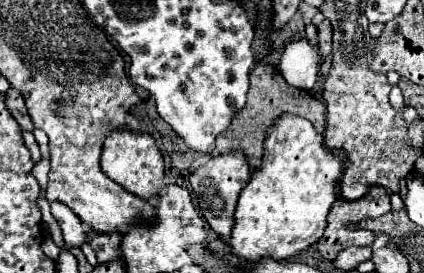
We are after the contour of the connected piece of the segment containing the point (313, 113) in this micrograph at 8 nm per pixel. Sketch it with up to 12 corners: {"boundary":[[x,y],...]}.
{"boundary":[[255,64],[247,104],[215,142],[261,166],[265,130],[283,112],[325,130],[325,104]]}

